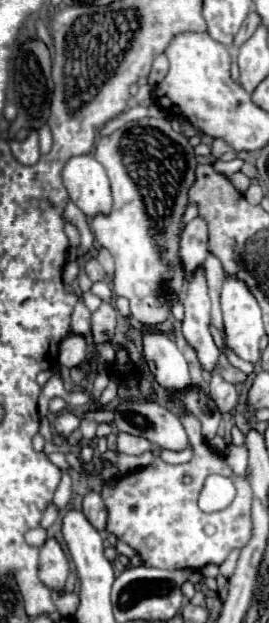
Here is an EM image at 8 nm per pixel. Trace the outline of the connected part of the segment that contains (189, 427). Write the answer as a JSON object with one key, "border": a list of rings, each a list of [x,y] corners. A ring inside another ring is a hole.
{"border":[[[183,412],[179,416],[187,436],[189,436],[189,448],[193,450],[193,458],[187,462],[187,464],[177,464],[177,466],[171,466],[171,464],[165,464],[159,454],[161,454],[161,448],[155,448],[153,450],[153,462],[137,472],[131,472],[131,474],[125,474],[125,476],[119,476],[115,486],[113,484],[103,484],[103,490],[101,490],[101,496],[105,500],[105,506],[109,510],[109,532],[115,534],[119,540],[125,540],[131,548],[137,550],[137,554],[145,560],[145,566],[155,566],[155,568],[165,568],[165,570],[175,570],[175,568],[191,568],[191,570],[199,570],[203,568],[205,564],[221,564],[231,550],[235,548],[243,548],[249,538],[251,538],[251,500],[253,500],[253,492],[251,492],[251,486],[247,482],[247,478],[243,476],[237,476],[231,466],[227,464],[225,456],[211,450],[211,446],[201,438],[201,422],[191,414],[191,412]],[[189,474],[193,476],[193,482],[191,484],[183,484],[181,478]],[[209,474],[225,474],[229,476],[233,482],[235,482],[235,488],[237,488],[237,496],[235,500],[231,502],[231,506],[227,506],[225,510],[219,510],[219,512],[213,512],[213,514],[207,514],[207,512],[201,512],[199,506],[197,506],[197,496],[201,492],[201,486],[205,482],[205,478]]]}

